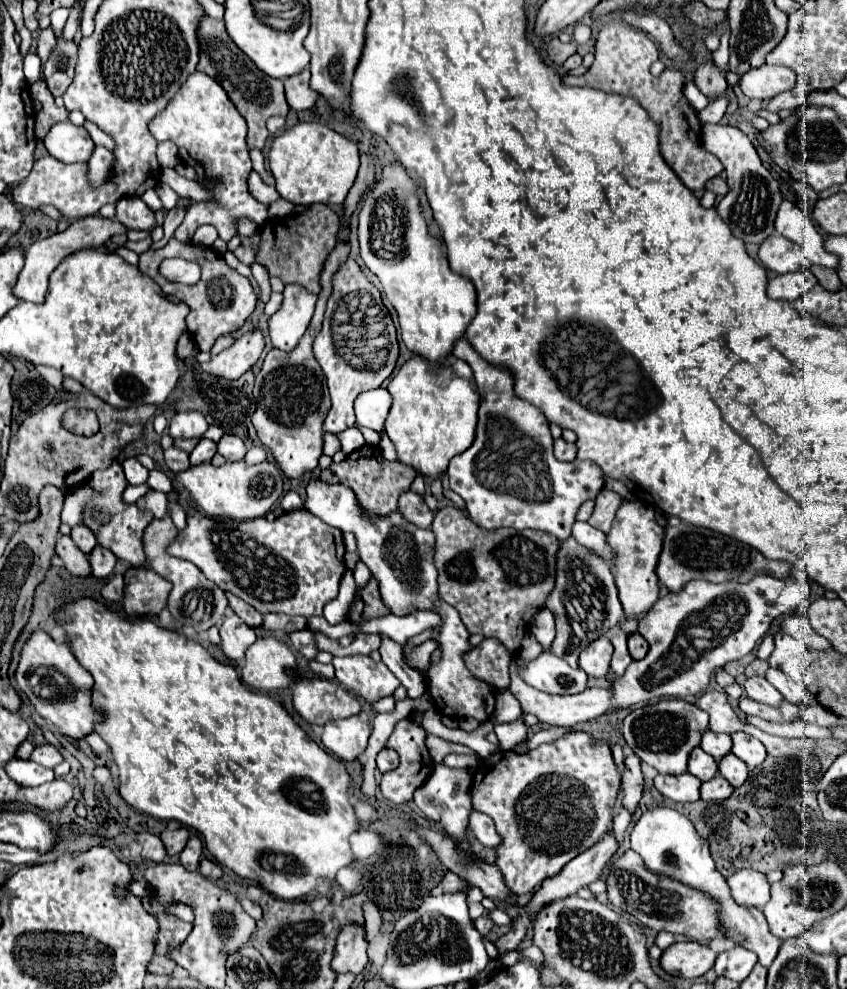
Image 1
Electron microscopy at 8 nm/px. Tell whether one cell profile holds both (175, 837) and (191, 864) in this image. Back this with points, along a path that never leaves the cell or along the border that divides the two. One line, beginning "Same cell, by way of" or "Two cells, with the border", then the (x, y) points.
Two cells, with the border (177, 858), (180, 855), (180, 852), (182, 852), (182, 850), (186, 847), (186, 844), (188, 843), (188, 840), (190, 839), (190, 836), (193, 833)

